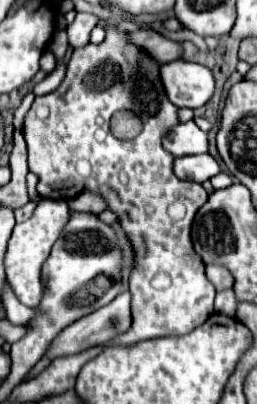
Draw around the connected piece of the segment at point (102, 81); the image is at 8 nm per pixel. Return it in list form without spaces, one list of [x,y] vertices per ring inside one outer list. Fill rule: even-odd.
[[[106,30],[106,40],[102,44],[88,44],[76,48],[66,66],[66,76],[62,84],[46,94],[36,96],[32,108],[24,118],[24,138],[28,144],[28,166],[30,172],[38,176],[38,194],[48,200],[70,200],[82,192],[94,192],[102,196],[118,216],[118,222],[128,236],[134,250],[134,266],[130,272],[130,294],[132,294],[132,328],[116,336],[108,346],[114,344],[134,344],[148,338],[160,336],[184,336],[192,332],[198,324],[206,322],[214,312],[214,286],[204,274],[204,264],[192,248],[190,228],[194,214],[208,200],[206,190],[198,182],[182,182],[172,172],[174,156],[162,148],[162,136],[174,124],[178,124],[176,106],[166,100],[164,88],[158,80],[158,62],[150,60],[146,52],[130,46],[126,32]],[[118,110],[136,112],[144,128],[134,140],[118,140],[110,132],[110,118]]]

